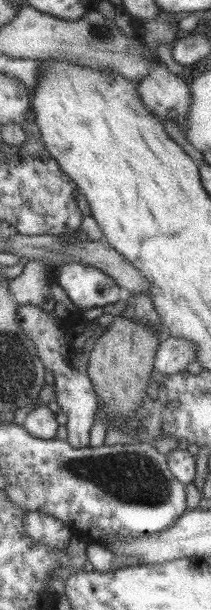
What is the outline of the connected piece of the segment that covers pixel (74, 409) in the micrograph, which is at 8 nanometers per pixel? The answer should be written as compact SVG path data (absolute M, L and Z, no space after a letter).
M33 304L20 305L21 309L17 309L17 324L27 336L31 338L31 342L37 348L37 356L43 362L45 369L53 373L55 377L55 397L58 403L59 411L67 415L66 428L68 431L68 438L66 439L73 448L83 449L90 446L89 431L93 427L93 419L97 413L97 395L93 383L89 379L88 367L91 360L91 353L93 352L95 343L101 338L104 328L99 327L99 323L94 321L85 321L79 317L79 312L67 313L66 317L59 319L56 311L53 313L45 313L39 306Z

